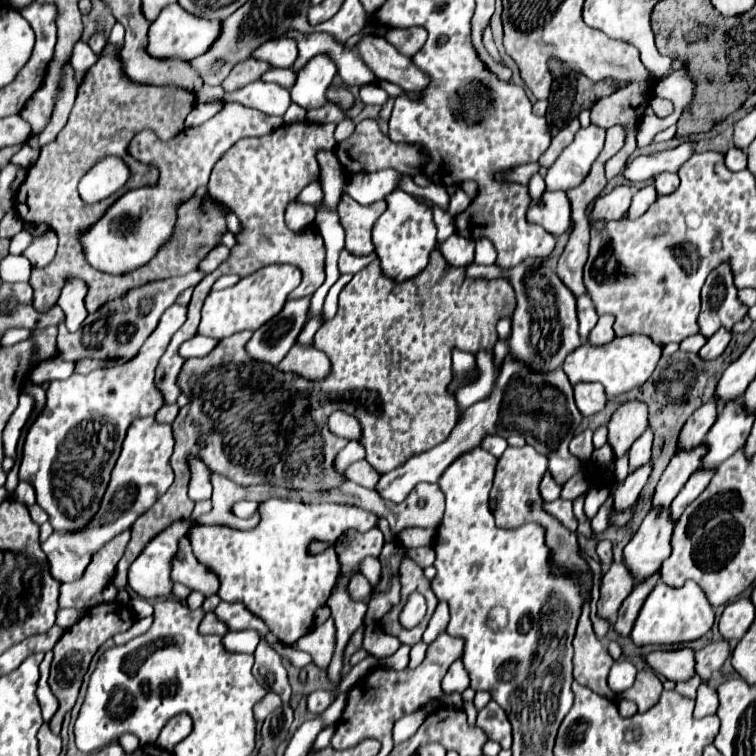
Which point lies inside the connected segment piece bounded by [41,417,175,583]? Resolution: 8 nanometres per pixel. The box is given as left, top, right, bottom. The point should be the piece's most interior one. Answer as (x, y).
(142, 474)

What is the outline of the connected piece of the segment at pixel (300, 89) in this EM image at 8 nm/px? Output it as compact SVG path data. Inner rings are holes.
M315 57L319 61L307 61L303 69L295 71L297 79L293 83L291 101L303 109L315 109L325 105L325 91L335 77L333 63L327 57Z

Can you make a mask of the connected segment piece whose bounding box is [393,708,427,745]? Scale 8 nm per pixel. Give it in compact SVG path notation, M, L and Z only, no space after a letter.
M419 708L415 712L399 719L399 721L395 723L395 727L393 727L393 741L395 745L413 736L426 716L426 712L422 708Z

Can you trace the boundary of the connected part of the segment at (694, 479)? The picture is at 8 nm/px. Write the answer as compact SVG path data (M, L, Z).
M701 467L701 469L697 469L691 477L689 477L689 481L685 483L685 487L679 491L679 495L673 499L673 503L671 503L671 513L673 513L673 519L677 521L677 517L681 517L681 513L685 511L685 507L691 503L691 501L695 501L703 491L705 491L705 487L709 485L709 481L713 479L713 475L715 475L715 471L717 469L705 469L705 467Z

